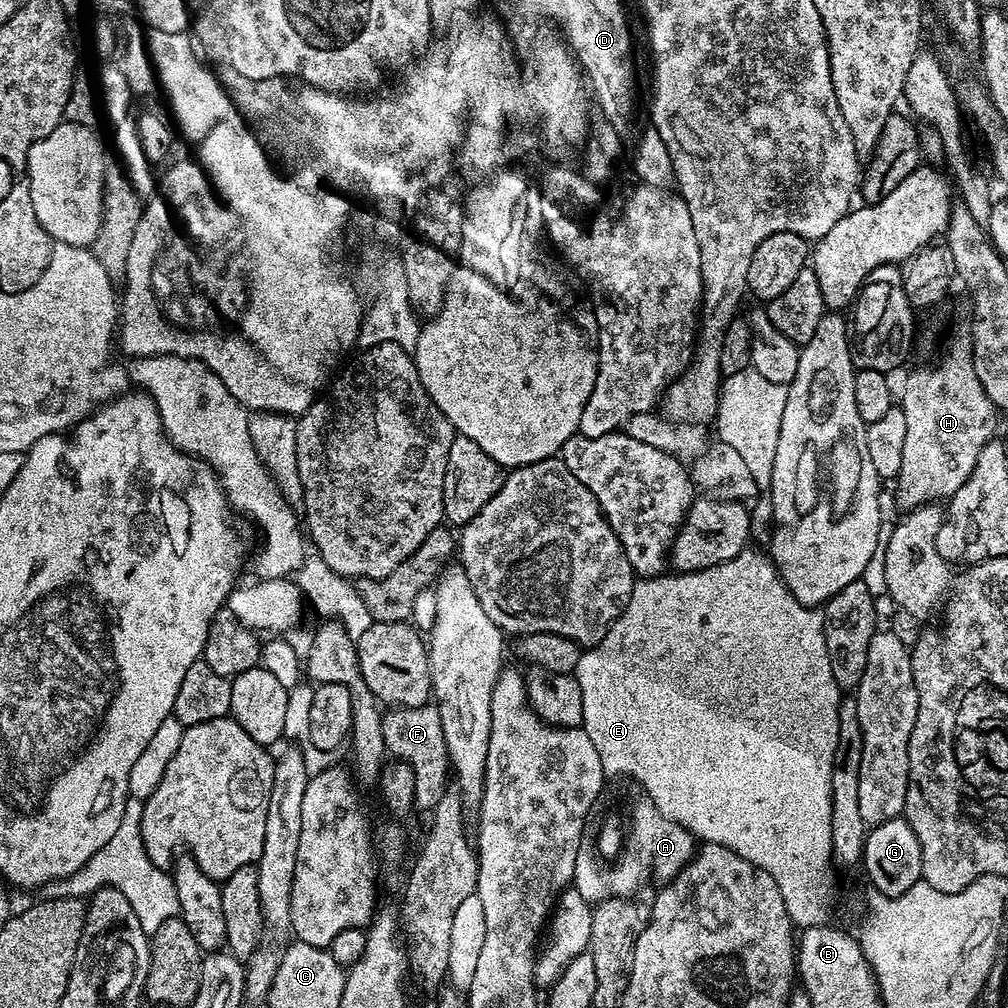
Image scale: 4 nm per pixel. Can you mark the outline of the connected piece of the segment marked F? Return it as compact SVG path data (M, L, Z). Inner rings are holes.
M431 703L413 708L389 707L382 715L382 738L387 755L397 756L395 759L412 771L415 807L421 808L424 814L431 813L438 802L442 802L442 794L450 786L450 765L439 708Z

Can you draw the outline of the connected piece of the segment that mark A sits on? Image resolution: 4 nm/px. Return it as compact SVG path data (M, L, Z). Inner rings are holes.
M653 804L649 808L644 808L644 812L636 812L636 817L632 820L636 824L636 832L632 832L632 836L640 836L640 842L638 842L640 854L638 854L638 848L636 848L636 852L632 850L632 854L628 850L623 857L623 864L610 873L604 874L595 873L594 852L591 847L581 847L578 858L574 862L571 887L576 888L578 894L582 894L582 898L586 898L588 903L593 906L601 904L603 900L613 900L615 896L635 897L637 895L635 892L651 876L660 880L659 882L673 880L692 861L692 857L698 851L697 837L678 822L666 818ZM626 855L630 858L626 858Z

